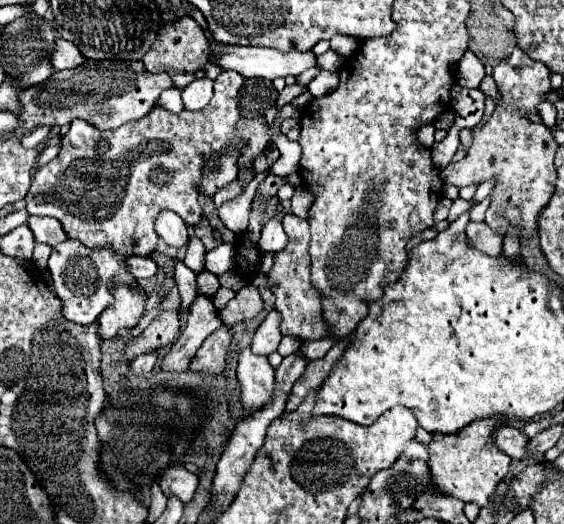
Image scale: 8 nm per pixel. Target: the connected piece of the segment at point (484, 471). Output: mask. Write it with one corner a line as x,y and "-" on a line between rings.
495,415
487,419
477,419
465,429
451,435
433,435
433,441
427,445
427,451
431,477
435,477
439,489
445,489
445,493
451,493
453,497
465,503
475,501
481,507
489,503
489,495
495,491
497,483
507,475
511,465
511,457
505,451
497,449
497,445
493,443
493,433
501,425
499,421
499,415

